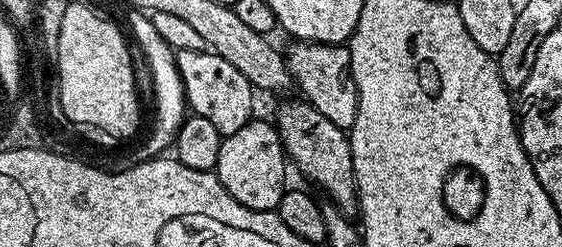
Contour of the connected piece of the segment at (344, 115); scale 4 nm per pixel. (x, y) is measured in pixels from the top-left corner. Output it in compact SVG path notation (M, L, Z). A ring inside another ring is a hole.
M291 42L290 51L285 52L290 78L302 90L301 98L306 100L332 124L353 128L358 116L358 90L350 75L350 48L341 43Z

